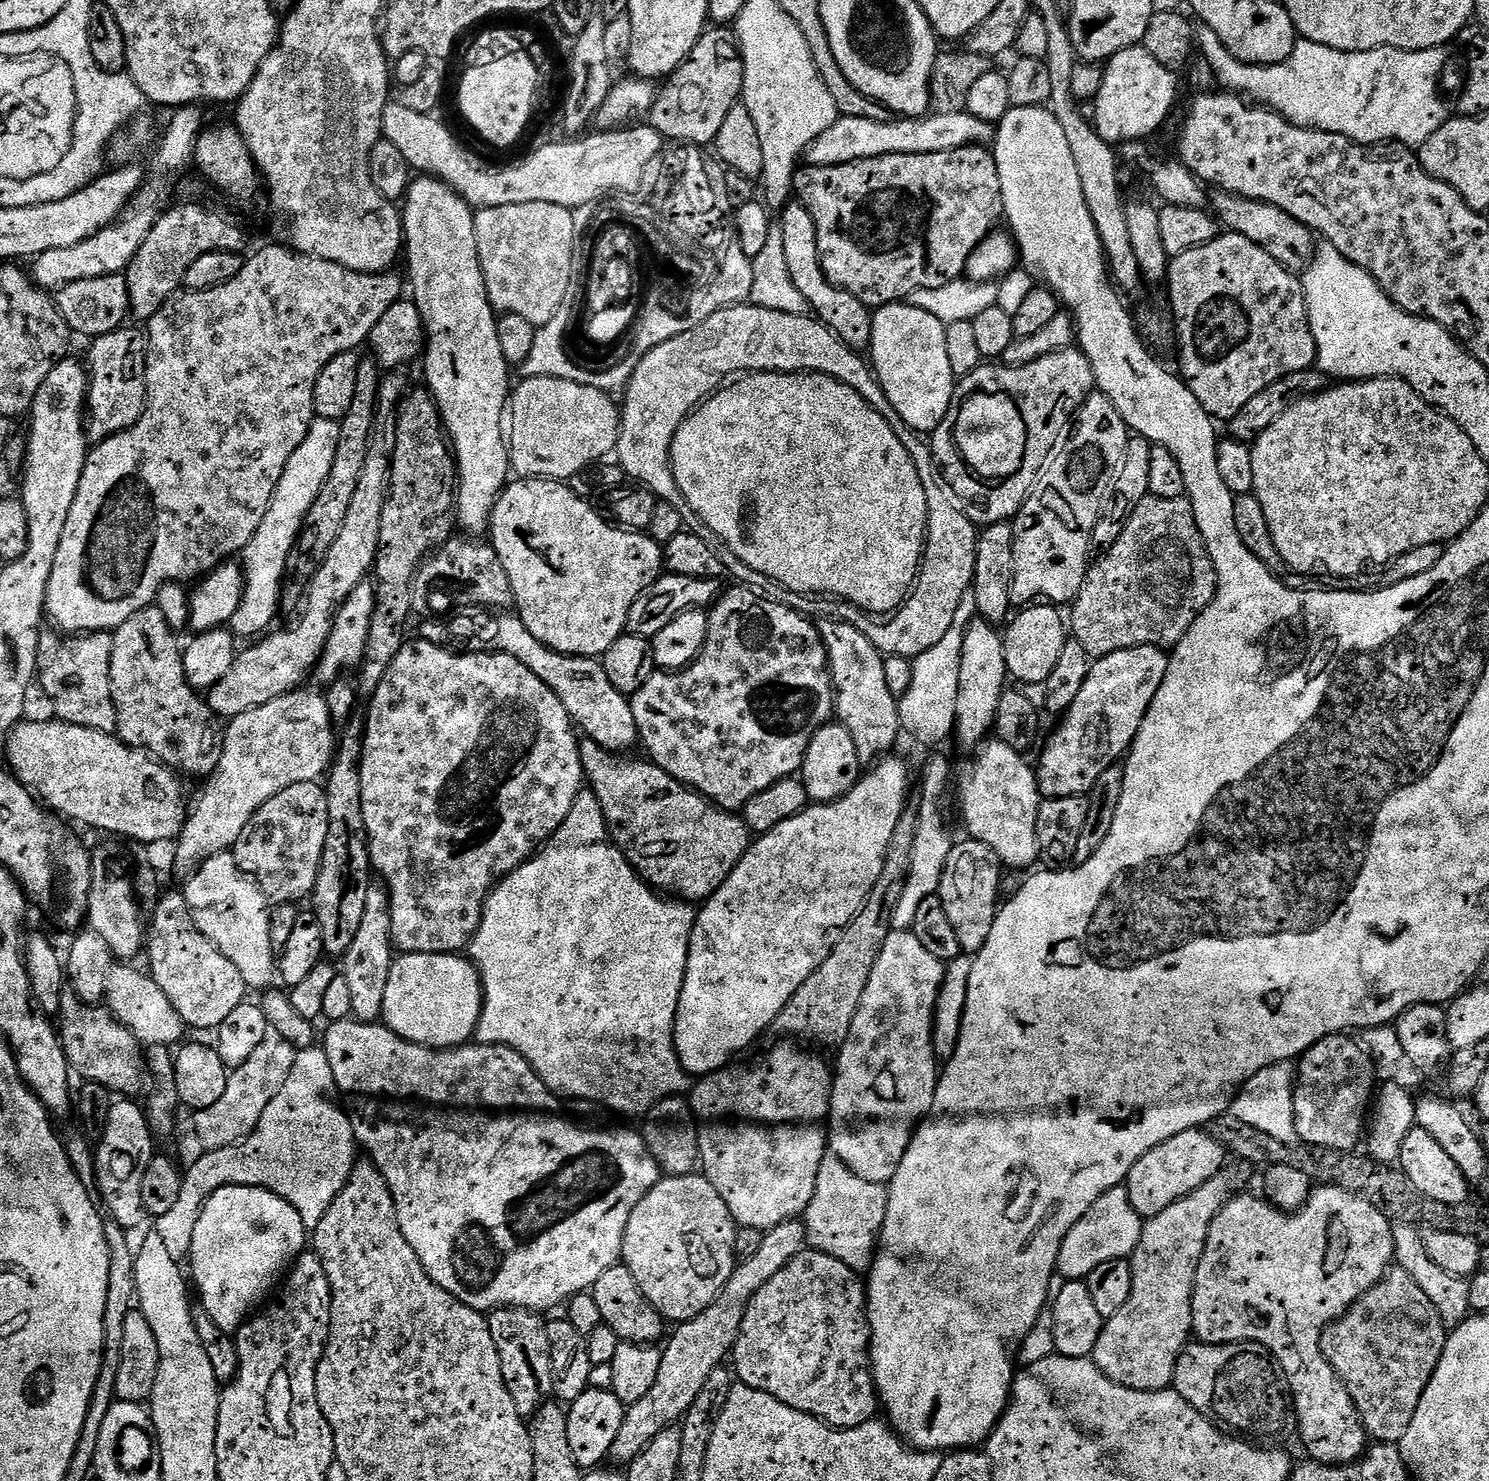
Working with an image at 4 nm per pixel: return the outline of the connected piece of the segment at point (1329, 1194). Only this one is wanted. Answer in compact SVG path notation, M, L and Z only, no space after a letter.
M1320 1186L1313 1191L1312 1195L1297 1212L1281 1212L1280 1209L1269 1204L1267 1200L1259 1195L1248 1196L1249 1194L1237 1194L1232 1201L1226 1205L1214 1218L1210 1226L1210 1234L1206 1238L1206 1250L1202 1250L1202 1258L1198 1262L1198 1274L1194 1278L1194 1294L1192 1295L1192 1331L1195 1339L1202 1344L1261 1344L1266 1346L1274 1354L1276 1361L1282 1366L1286 1378L1290 1382L1290 1390L1296 1407L1296 1427L1298 1429L1298 1440L1304 1443L1307 1455L1316 1460L1319 1464L1354 1464L1364 1455L1370 1444L1368 1431L1364 1428L1362 1418L1354 1406L1354 1398L1346 1390L1342 1378L1326 1362L1320 1345L1320 1335L1325 1332L1332 1323L1348 1313L1354 1302L1366 1294L1375 1284L1381 1280L1389 1268L1393 1267L1396 1255L1396 1243L1392 1229L1394 1224L1384 1217L1379 1210L1363 1199L1355 1192L1347 1192L1345 1188L1335 1186Z

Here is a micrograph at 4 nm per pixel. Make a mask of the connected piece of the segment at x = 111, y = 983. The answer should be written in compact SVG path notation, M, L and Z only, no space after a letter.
M136 966L113 967L106 986L108 1011L114 1014L114 1018L118 1018L118 1022L122 1022L122 1026L126 1026L126 1030L136 1035L141 1045L173 1046L172 1044L176 1043L179 1045L185 1039L183 1036L184 1032L186 1033L186 1026L178 1010L170 1006L170 998L162 994L162 986L158 986L158 982L154 982L147 971L139 972L138 969L132 967Z

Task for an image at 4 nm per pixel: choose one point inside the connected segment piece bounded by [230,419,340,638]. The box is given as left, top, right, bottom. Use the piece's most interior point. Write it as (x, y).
(265, 558)

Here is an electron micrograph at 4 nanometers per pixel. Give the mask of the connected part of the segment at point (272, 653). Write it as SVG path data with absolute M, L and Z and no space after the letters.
M388 374L380 381L380 405L376 407L376 425L370 438L370 452L366 454L366 467L362 470L362 478L358 478L358 490L354 490L354 499L350 502L350 510L346 510L346 522L342 522L338 538L334 538L326 558L307 581L300 617L285 632L273 631L256 642L261 644L245 652L244 649L237 651L229 672L207 690L210 710L225 721L233 720L238 714L246 714L246 710L258 710L258 706L266 706L266 702L274 702L274 698L297 691L307 676L309 679L330 638L337 612L358 585L365 583L367 576L364 575L375 569L378 534L382 530L382 510L388 497L388 475L392 469L392 451L396 441L396 418L400 402L410 388L407 378L400 375L404 374Z

